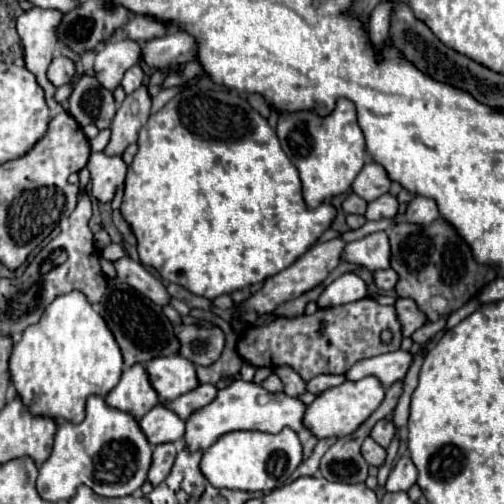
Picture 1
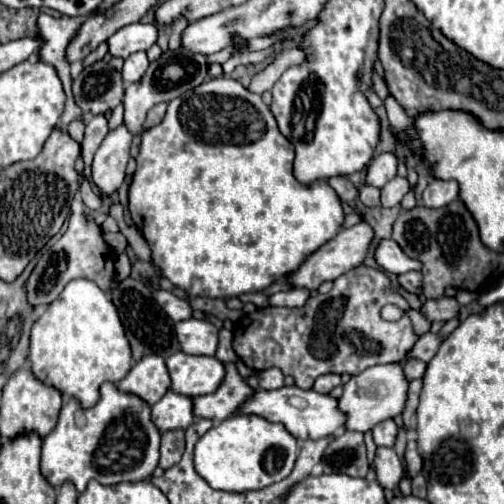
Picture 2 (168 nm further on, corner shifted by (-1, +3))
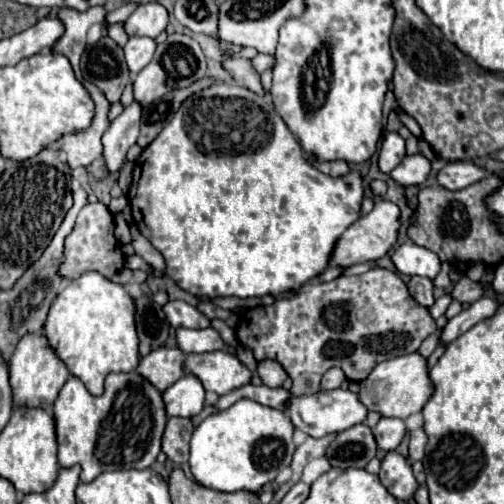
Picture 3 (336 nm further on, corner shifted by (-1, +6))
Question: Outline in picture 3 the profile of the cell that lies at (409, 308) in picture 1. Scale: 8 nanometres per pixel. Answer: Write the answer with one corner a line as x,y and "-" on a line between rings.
463,276
451,290
451,298
459,300
461,304
473,304
481,296
483,296
483,286
479,282
469,280
467,276

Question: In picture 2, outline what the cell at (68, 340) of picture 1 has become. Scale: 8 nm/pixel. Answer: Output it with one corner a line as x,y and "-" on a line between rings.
89,279
71,281
35,321
29,363
37,379
57,387
63,395
77,397
83,407
93,407
99,401
101,383
119,383
133,365
125,329
109,295

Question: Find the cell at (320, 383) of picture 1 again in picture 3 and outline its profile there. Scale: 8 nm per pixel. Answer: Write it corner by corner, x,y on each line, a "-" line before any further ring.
331,368
325,372
323,380
321,380
321,388
327,388
327,390
333,390
333,388
339,388
341,382
345,380
345,374
341,368

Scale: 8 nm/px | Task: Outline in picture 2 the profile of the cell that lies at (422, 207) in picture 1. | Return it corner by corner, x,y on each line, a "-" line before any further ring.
433,179
427,189
423,191
423,205
427,207
445,207
453,199
459,197
459,183
457,181
443,181

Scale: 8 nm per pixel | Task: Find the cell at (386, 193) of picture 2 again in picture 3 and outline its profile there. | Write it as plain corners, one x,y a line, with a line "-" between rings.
419,154
405,156
403,162
391,172
391,178
397,186
421,186
427,182
431,172
431,162

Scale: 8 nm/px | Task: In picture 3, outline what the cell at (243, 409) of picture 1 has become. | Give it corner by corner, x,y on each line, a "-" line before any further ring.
335,388
335,390
319,390
313,396
291,396
289,404
285,404
285,408
281,408
291,424
297,430
303,430
305,434
313,436
313,438
323,438
327,434
337,434
343,432
347,428
351,428
357,422
363,422
367,416
365,406
359,402
357,394
343,390
343,388

